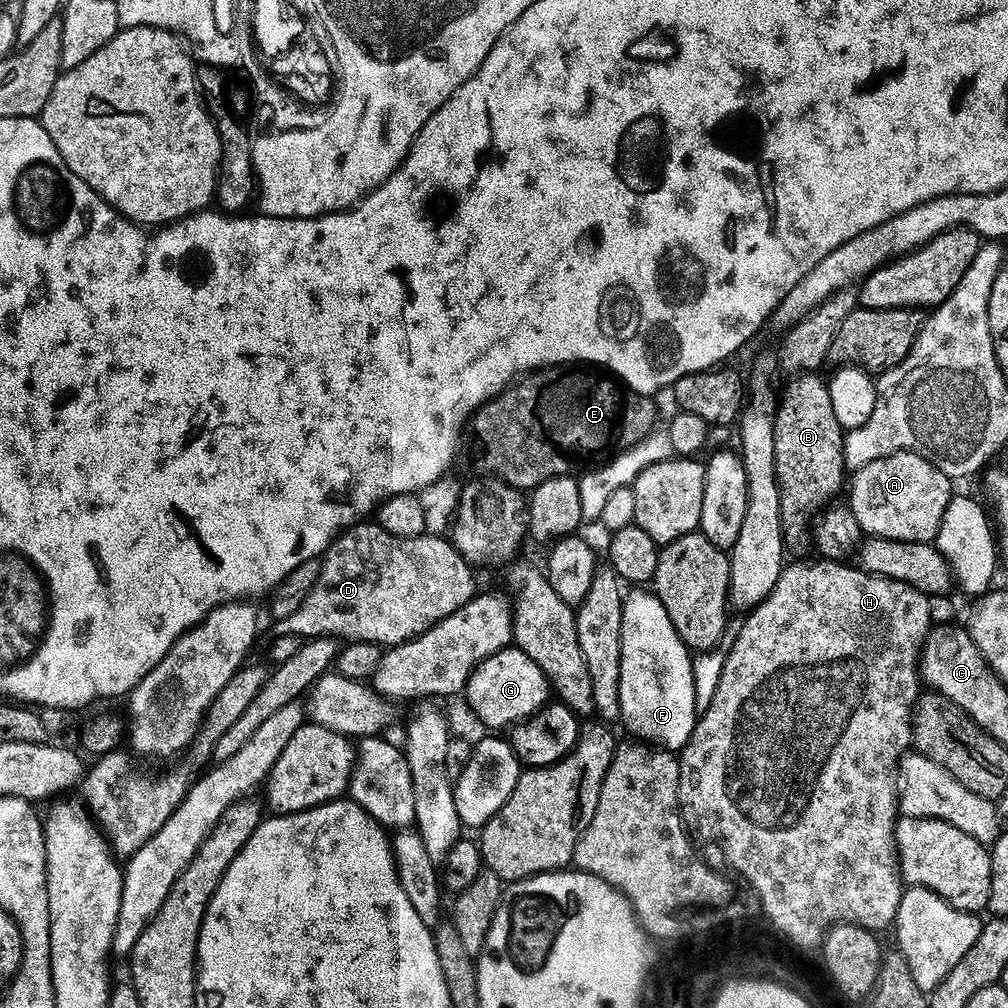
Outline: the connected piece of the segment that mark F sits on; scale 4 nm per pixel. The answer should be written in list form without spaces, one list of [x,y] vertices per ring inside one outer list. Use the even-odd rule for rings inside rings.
[[[635,589],[625,599],[623,608],[623,662],[620,679],[620,712],[622,724],[635,739],[654,746],[663,746],[674,754],[683,751],[692,740],[699,723],[695,663],[689,648],[674,630],[666,608],[657,597],[645,589]]]

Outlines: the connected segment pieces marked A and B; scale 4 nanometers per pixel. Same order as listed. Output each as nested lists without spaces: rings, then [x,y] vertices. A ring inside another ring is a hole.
[[[899,452],[894,456],[887,456],[886,458],[879,460],[878,462],[870,462],[870,466],[865,468],[855,469],[853,478],[850,480],[850,488],[852,484],[852,500],[850,499],[850,507],[852,513],[858,518],[860,523],[861,533],[868,536],[881,536],[882,538],[890,538],[891,540],[901,540],[902,542],[918,542],[919,544],[931,544],[935,541],[937,534],[940,533],[940,527],[942,526],[942,518],[946,514],[946,510],[950,506],[954,495],[954,482],[946,474],[942,474],[942,470],[938,470],[930,462],[926,462],[926,458],[922,458],[918,454],[913,452]]]
[[[814,372],[793,375],[785,388],[783,385],[776,410],[776,477],[782,498],[784,542],[796,552],[810,544],[810,524],[808,528],[808,520],[804,517],[808,507],[838,495],[840,487],[846,484],[846,429],[834,414],[829,381],[822,377]]]

